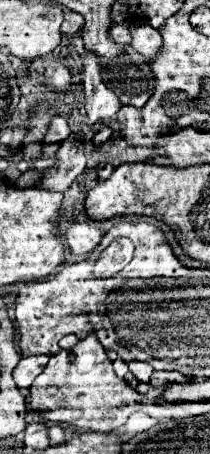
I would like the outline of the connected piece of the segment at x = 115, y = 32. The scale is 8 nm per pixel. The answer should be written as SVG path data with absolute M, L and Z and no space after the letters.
M125 25L112 26L112 28L109 30L109 36L114 42L122 45L127 45L131 41L128 27Z

